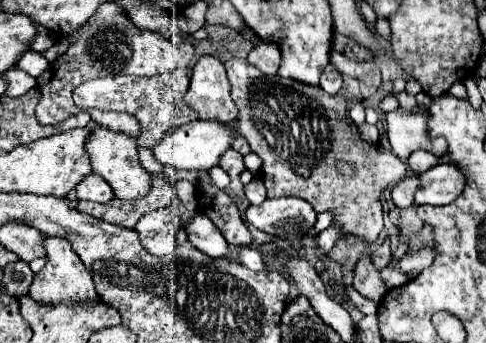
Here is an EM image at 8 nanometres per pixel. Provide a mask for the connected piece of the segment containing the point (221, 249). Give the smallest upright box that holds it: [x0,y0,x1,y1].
[187,215,229,259]

